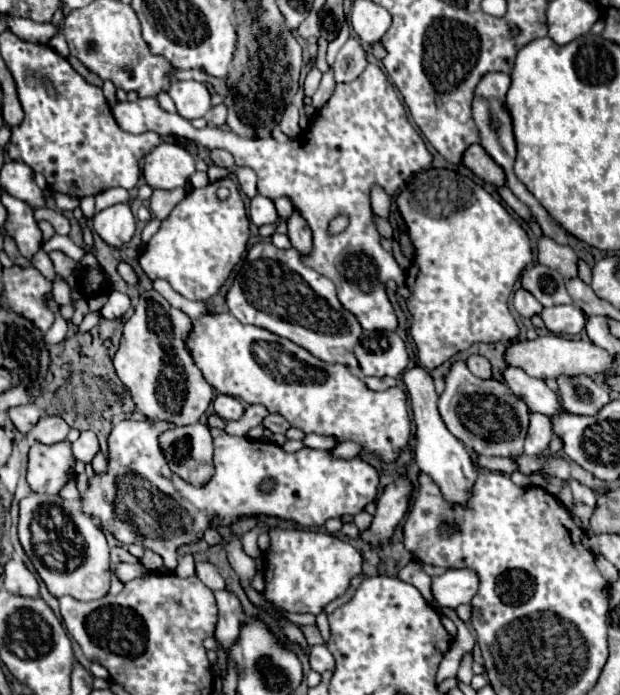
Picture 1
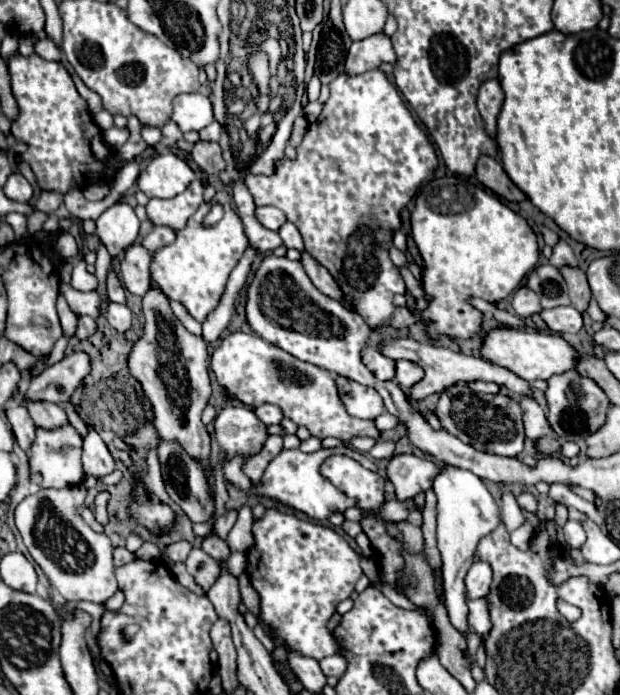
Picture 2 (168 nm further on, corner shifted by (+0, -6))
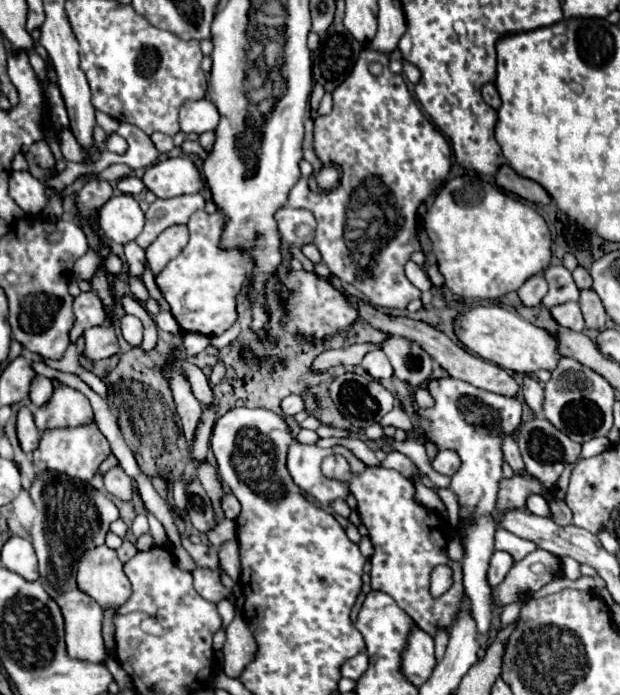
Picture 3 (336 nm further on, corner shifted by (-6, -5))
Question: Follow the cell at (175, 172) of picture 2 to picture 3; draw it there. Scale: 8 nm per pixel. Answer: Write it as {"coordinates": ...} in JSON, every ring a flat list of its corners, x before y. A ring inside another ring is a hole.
{"coordinates":[[188,157,166,159,150,165,142,181,158,199,198,193,204,187,196,165]]}

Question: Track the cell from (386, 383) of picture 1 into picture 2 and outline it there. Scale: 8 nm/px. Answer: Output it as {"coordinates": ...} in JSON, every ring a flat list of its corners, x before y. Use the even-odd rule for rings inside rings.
{"coordinates":[[338,376,336,382,338,382,340,398,346,404,348,414,356,418,376,418,382,414,384,404,382,404,380,394,374,388,362,386,354,380,346,380,342,376]]}

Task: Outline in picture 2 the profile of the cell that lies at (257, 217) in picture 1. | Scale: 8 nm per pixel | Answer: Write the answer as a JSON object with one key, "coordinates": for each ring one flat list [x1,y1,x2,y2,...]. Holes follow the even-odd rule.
{"coordinates":[[258,206,256,218,262,226,266,226,270,230,278,230,286,222,286,214,274,206]]}

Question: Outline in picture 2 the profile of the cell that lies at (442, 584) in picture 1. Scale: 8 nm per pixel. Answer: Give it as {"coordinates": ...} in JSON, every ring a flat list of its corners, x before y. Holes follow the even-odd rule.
{"coordinates":[[474,562,464,578,466,584,466,598,468,600,476,600,476,598,484,598,490,590,490,582,492,582,492,568,486,562]]}

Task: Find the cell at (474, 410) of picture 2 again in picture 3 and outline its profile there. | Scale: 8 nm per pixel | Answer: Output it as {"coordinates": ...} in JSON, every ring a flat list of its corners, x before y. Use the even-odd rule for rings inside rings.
{"coordinates":[[452,377,430,379,428,393,434,399,434,407,418,409,420,417,426,421,426,431,440,449,454,449,462,459,462,467,452,477,450,487,458,497,460,515,468,515,468,519,472,519,472,527,468,527,468,535,464,537,464,597,468,599,468,611,476,621,478,637,482,637,490,629,494,607,492,587,486,573,490,557,494,553,496,523,492,515,496,511,494,505,504,461,500,441,502,437,512,435,522,423,522,405,514,397,496,395]]}

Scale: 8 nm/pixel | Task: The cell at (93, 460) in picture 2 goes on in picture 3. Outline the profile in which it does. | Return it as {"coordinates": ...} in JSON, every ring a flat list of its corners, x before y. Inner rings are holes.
{"coordinates":[[114,467,104,475,104,487,112,497,120,501,132,501,134,495,132,479,122,471,122,467]]}

